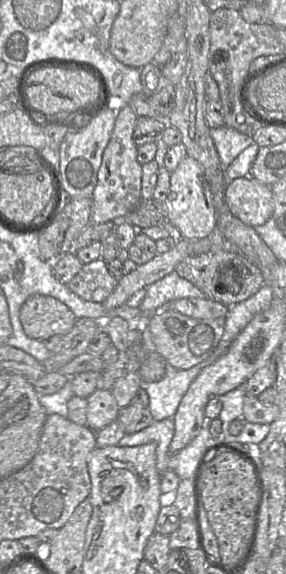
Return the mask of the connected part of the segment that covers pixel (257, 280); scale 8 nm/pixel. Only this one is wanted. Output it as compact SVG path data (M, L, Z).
M238 251L209 252L187 257L176 265L175 272L198 287L210 300L225 306L248 299L264 285L261 269Z

